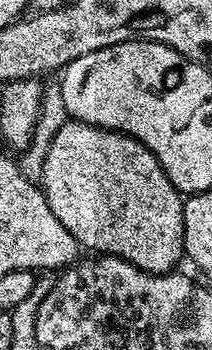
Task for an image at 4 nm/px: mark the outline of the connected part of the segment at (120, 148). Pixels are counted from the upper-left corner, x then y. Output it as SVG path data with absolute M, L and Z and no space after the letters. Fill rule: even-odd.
M69 119L67 124L60 127L58 134L54 134L54 140L50 142L50 150L46 150L46 162L39 183L44 189L44 197L50 210L54 210L54 218L58 218L58 222L62 222L62 226L66 226L66 230L70 230L73 238L80 243L81 249L88 251L89 248L92 251L89 253L125 260L147 272L171 272L179 265L176 264L179 260L185 259L182 193L170 182L170 178L162 170L158 158L154 158L154 154L150 154L150 150L146 150L146 146L142 146L142 142L138 142L132 136L125 136L123 132L112 132L109 128L96 128L92 124L83 124L81 120Z

